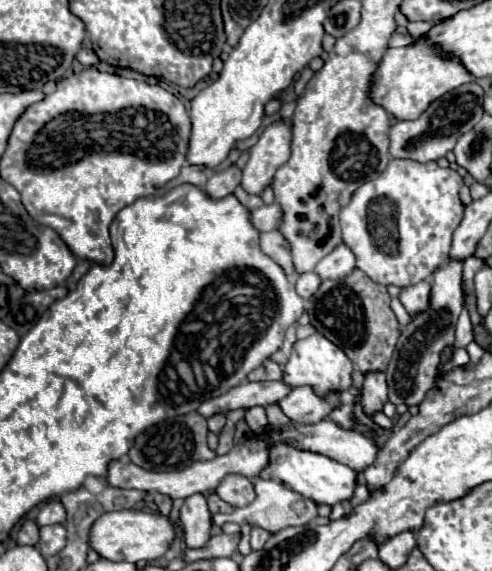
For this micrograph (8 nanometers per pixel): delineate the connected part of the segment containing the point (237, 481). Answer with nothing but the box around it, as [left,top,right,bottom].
[216,474,256,508]

